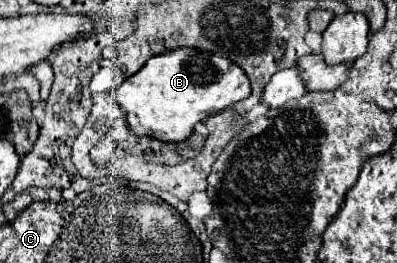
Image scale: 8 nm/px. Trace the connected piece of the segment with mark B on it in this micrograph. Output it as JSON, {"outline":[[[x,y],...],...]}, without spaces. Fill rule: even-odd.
{"outline":[[[175,49],[149,59],[133,77],[117,89],[117,101],[135,137],[151,137],[165,143],[185,141],[199,121],[249,97],[249,79],[241,67],[225,57],[197,49]]]}

